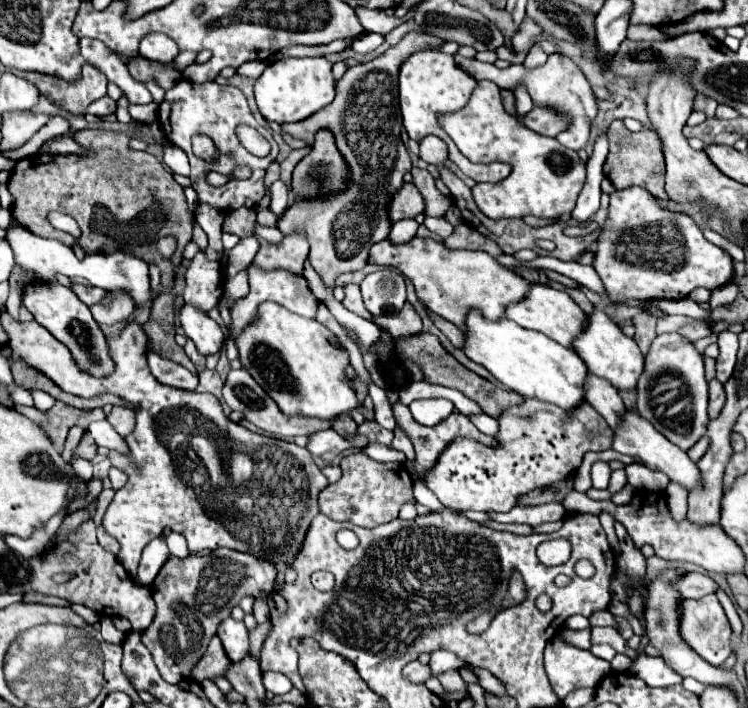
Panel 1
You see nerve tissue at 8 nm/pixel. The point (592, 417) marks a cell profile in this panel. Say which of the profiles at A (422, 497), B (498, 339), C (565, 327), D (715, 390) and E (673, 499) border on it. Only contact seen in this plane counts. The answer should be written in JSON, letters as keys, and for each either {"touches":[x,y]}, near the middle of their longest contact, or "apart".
{"A":{"touches":[432,492]},"B":{"touches":[554,404]},"C":"apart","D":"apart","E":"apart"}

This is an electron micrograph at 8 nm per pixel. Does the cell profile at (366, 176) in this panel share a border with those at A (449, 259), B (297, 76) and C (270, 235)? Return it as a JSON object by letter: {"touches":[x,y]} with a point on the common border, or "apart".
{"A":{"touches":[372,246]},"B":{"touches":[326,104]},"C":{"touches":[280,230]}}

